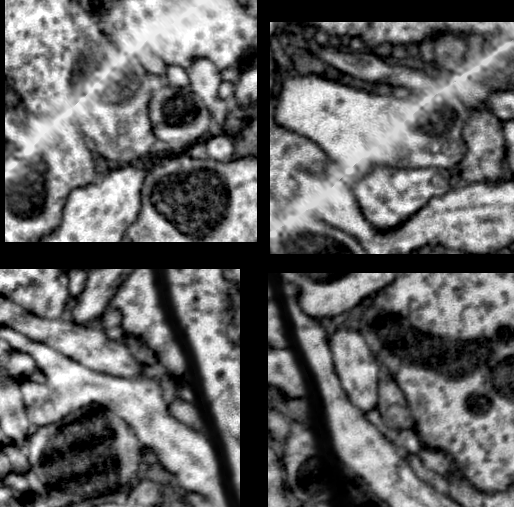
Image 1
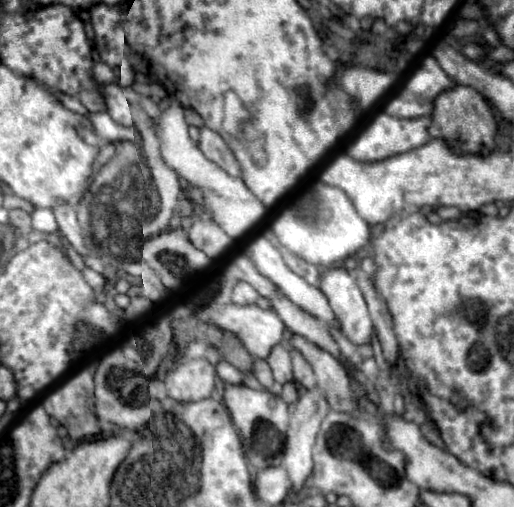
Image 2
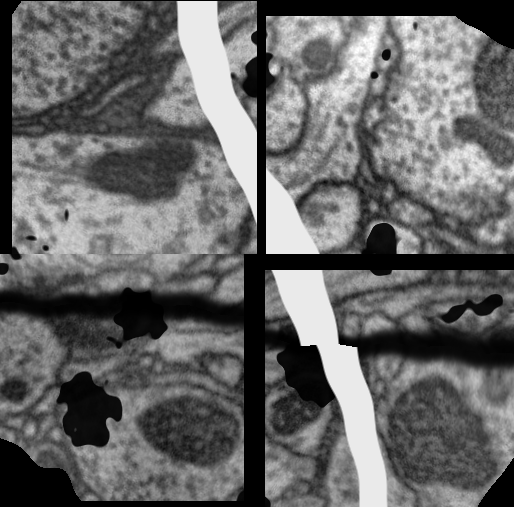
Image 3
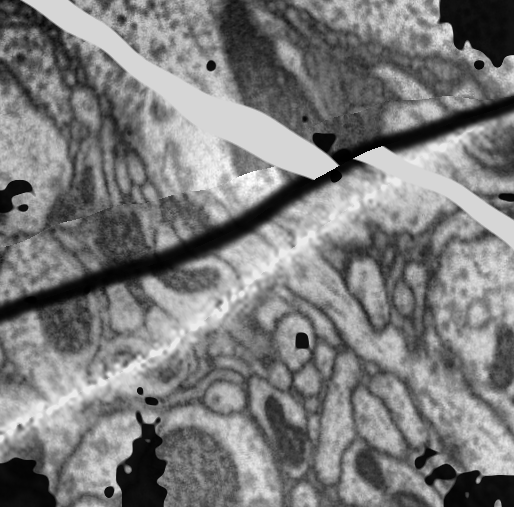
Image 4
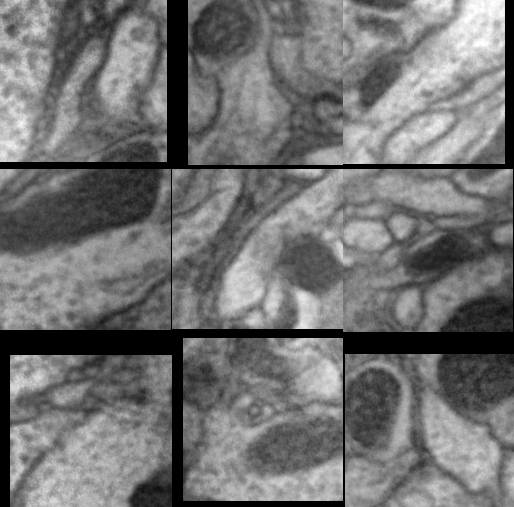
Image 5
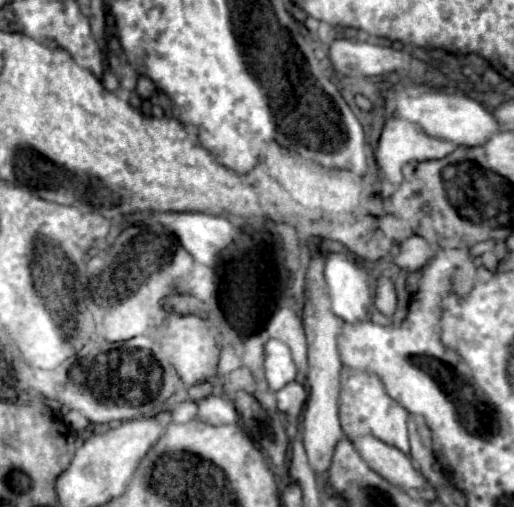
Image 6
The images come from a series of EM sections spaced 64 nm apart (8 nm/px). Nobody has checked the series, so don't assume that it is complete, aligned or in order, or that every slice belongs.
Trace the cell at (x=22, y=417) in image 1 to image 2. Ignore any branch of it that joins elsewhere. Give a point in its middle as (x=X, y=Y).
(x=66, y=218)

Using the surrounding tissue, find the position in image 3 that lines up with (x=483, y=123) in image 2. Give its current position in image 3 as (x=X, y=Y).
(x=309, y=23)

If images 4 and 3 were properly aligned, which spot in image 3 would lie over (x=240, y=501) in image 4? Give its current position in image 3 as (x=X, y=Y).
(x=478, y=398)

